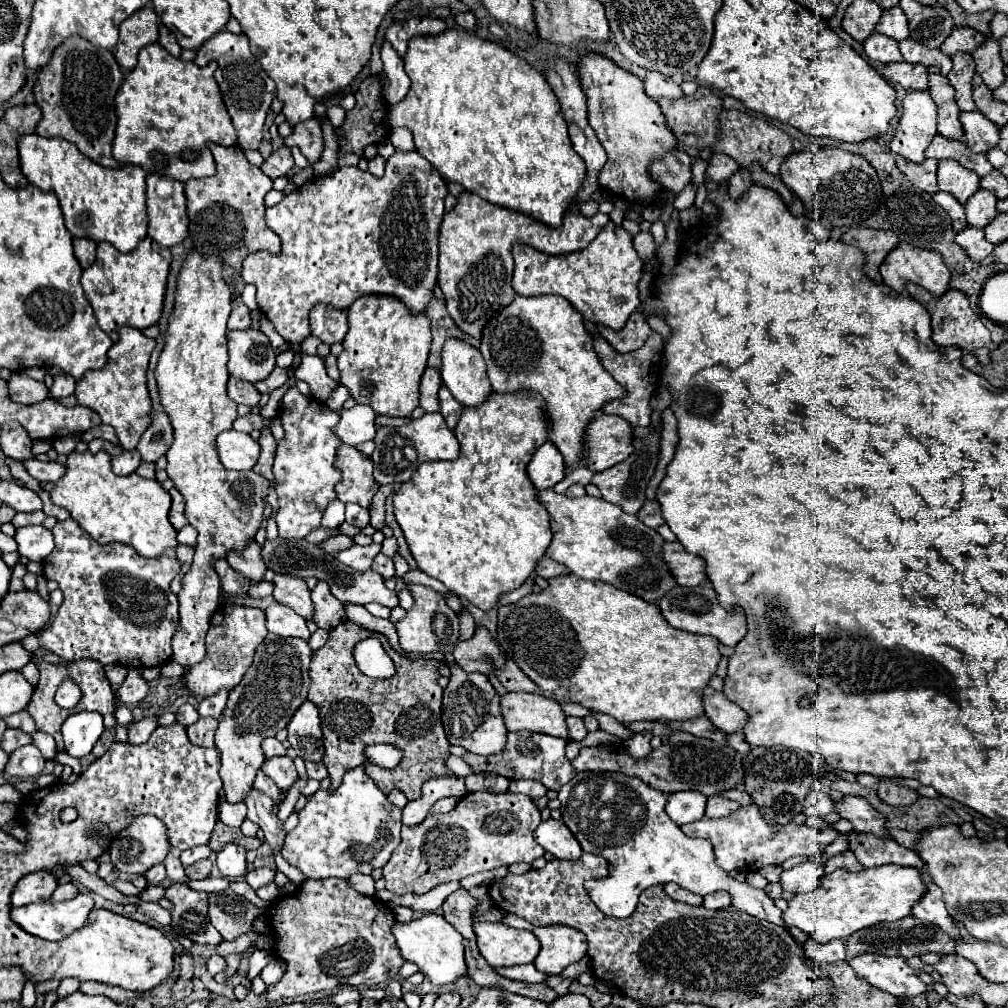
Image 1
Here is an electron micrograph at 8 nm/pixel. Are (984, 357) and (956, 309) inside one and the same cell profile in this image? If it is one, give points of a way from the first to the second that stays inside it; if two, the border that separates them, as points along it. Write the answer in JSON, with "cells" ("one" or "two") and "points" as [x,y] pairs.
{"cells":"one","points":[[977,352],[957,328],[962,321]]}

